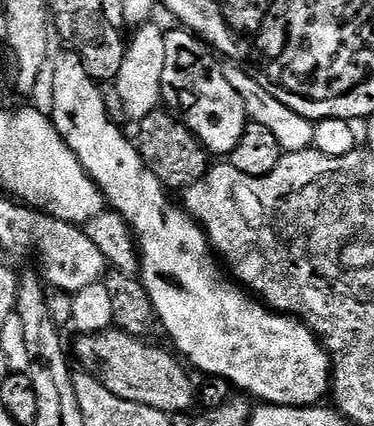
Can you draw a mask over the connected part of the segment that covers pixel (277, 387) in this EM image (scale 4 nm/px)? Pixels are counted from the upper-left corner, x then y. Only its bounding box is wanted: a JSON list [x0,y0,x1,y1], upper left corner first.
[52,55,332,408]

